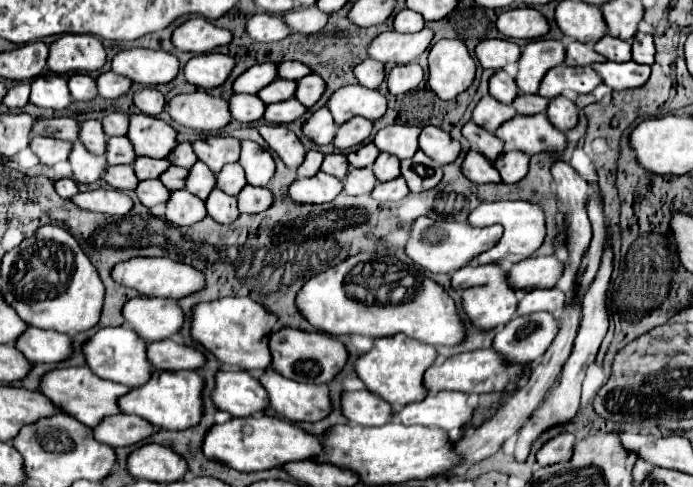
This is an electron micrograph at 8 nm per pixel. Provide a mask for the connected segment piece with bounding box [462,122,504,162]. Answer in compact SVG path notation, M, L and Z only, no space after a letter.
M466 122L466 124L464 124L462 136L464 136L480 154L484 154L484 158L490 160L490 162L494 162L494 158L498 158L498 156L504 152L502 142L500 142L494 134L490 134L490 132L482 130L480 126L476 126L474 122Z

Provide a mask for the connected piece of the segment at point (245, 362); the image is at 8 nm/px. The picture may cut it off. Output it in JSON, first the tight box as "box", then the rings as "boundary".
{"box":[190,298,280,370],"boundary":[[[220,298],[214,302],[200,302],[192,308],[190,336],[202,344],[224,366],[238,366],[242,370],[266,370],[270,366],[270,350],[266,348],[266,334],[280,324],[276,316],[268,314],[250,298]]]}

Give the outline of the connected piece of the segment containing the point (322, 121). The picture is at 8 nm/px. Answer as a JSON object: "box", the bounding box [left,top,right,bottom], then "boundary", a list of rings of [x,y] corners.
{"box":[302,106,336,146],"boundary":[[[326,106],[312,112],[312,116],[302,124],[302,134],[318,146],[330,144],[334,140],[334,130],[336,130],[336,126],[334,126],[332,114],[328,112]]]}

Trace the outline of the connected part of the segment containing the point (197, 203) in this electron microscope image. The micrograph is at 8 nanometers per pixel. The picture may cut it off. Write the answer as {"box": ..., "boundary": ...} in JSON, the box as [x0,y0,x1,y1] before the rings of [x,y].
{"box":[166,190,206,226],"boundary":[[[172,190],[166,202],[166,220],[176,226],[196,224],[206,216],[204,202],[190,194],[188,190]]]}

